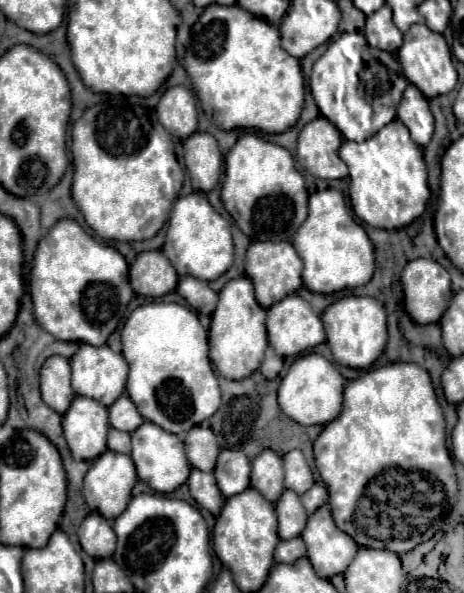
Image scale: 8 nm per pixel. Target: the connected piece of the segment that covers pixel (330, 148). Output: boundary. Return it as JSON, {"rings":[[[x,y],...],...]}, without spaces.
{"rings":[[[320,115],[304,125],[298,135],[298,163],[318,179],[344,179],[348,167],[338,157],[340,145],[340,131]]]}

